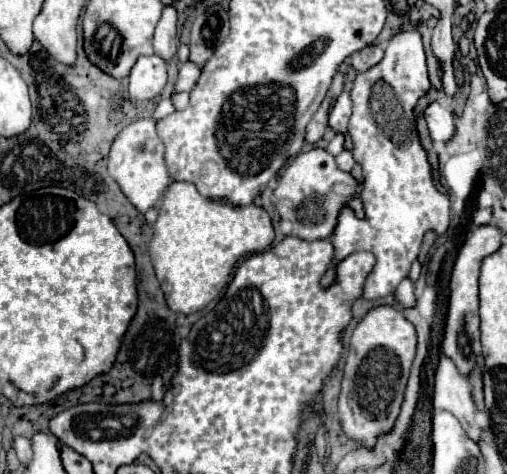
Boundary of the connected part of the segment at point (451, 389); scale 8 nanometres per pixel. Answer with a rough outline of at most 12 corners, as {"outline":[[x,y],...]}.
{"outline":[[442,355],[434,407],[450,411],[478,441],[491,425],[472,399],[468,377]]}

